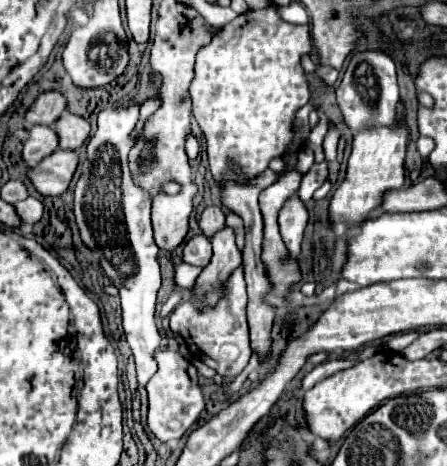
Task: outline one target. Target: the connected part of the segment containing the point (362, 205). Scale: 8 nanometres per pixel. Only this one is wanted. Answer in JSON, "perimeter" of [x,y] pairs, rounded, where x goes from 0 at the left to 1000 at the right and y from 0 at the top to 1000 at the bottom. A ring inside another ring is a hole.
{"perimeter":[[[904,219],[886,227],[886,266],[881,270],[828,270],[810,275],[792,288],[787,326],[779,339],[774,382],[747,412],[738,429],[738,472],[743,481],[774,476],[796,481],[819,472],[819,464],[850,438],[855,416],[864,408],[890,408],[908,395],[904,382],[904,335],[913,313],[913,270],[908,270],[908,240]]]}

